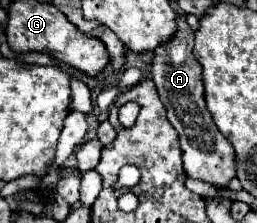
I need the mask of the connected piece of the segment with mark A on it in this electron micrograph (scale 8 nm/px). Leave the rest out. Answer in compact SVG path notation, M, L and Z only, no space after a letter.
M177 16L177 32L173 38L155 48L153 58L153 82L159 90L159 98L167 108L167 120L177 130L181 140L181 152L185 162L185 172L191 178L207 180L217 186L227 186L229 180L235 176L235 162L233 162L233 146L229 140L217 130L203 98L203 76L201 64L193 56L193 36L195 32L185 22L185 16Z

